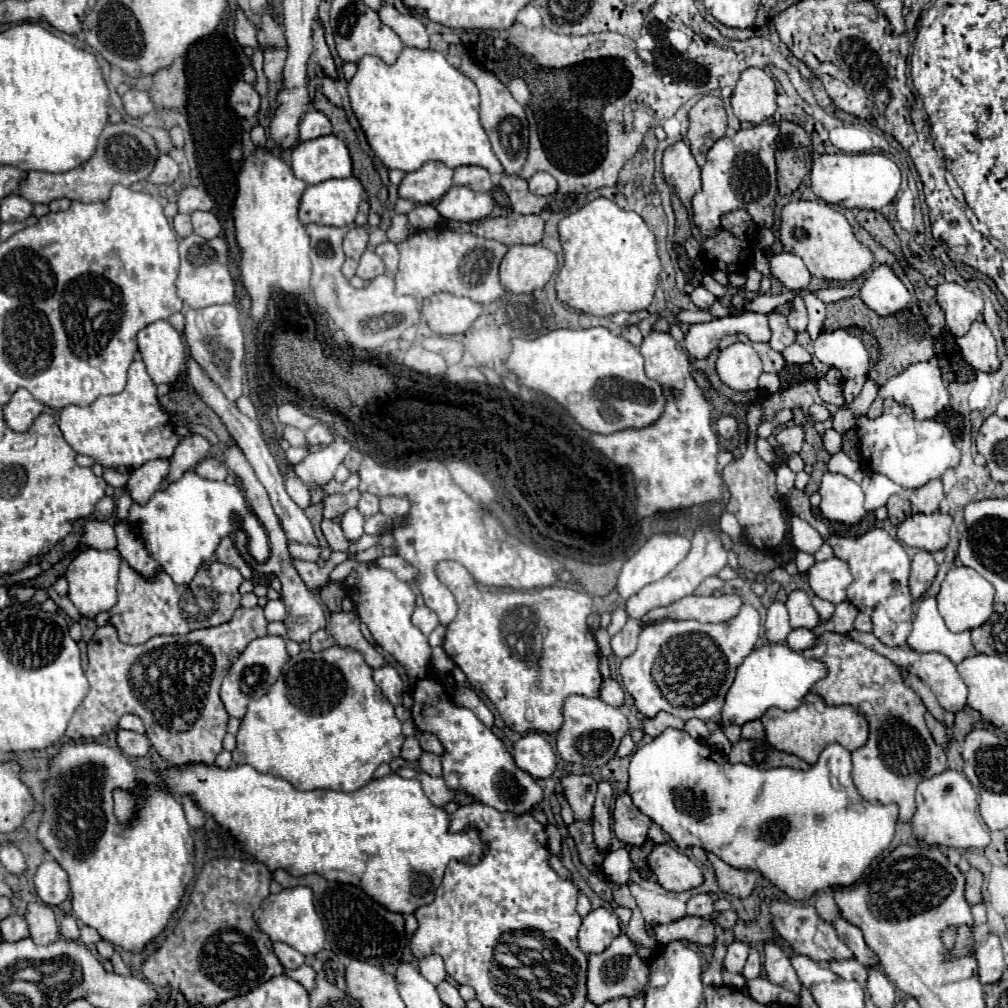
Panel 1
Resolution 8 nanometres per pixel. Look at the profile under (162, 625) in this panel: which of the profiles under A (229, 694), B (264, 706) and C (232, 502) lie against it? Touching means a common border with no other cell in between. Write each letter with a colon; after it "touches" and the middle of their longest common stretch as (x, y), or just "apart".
A: apart
B: apart
C: touches (192, 577)

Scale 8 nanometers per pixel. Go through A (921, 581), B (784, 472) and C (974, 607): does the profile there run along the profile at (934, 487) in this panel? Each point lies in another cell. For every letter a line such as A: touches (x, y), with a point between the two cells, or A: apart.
A: apart
B: apart
C: apart

